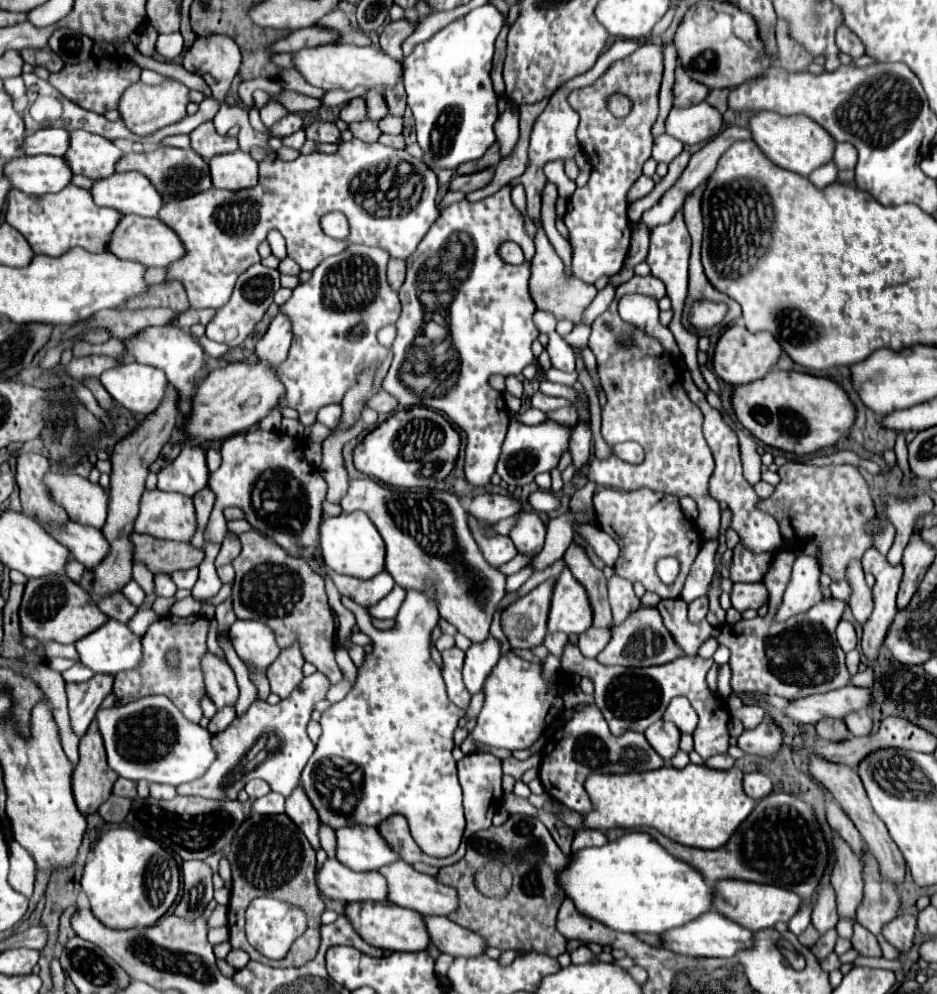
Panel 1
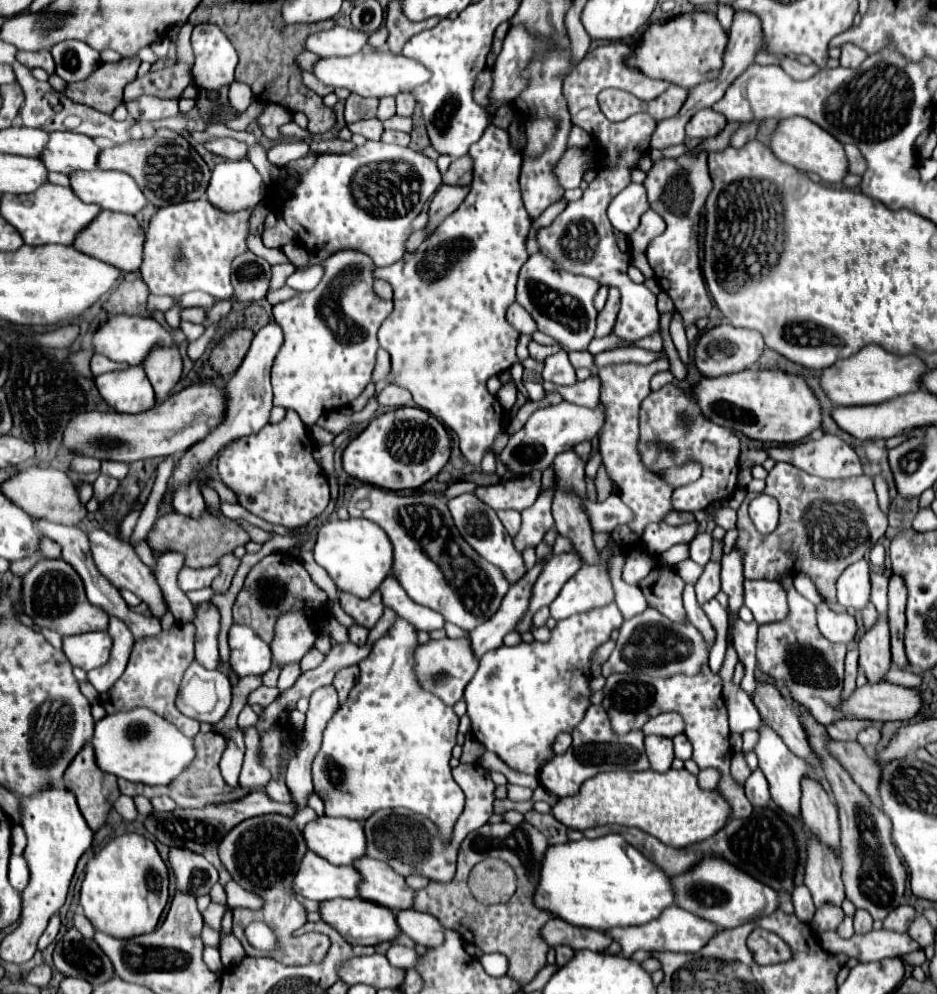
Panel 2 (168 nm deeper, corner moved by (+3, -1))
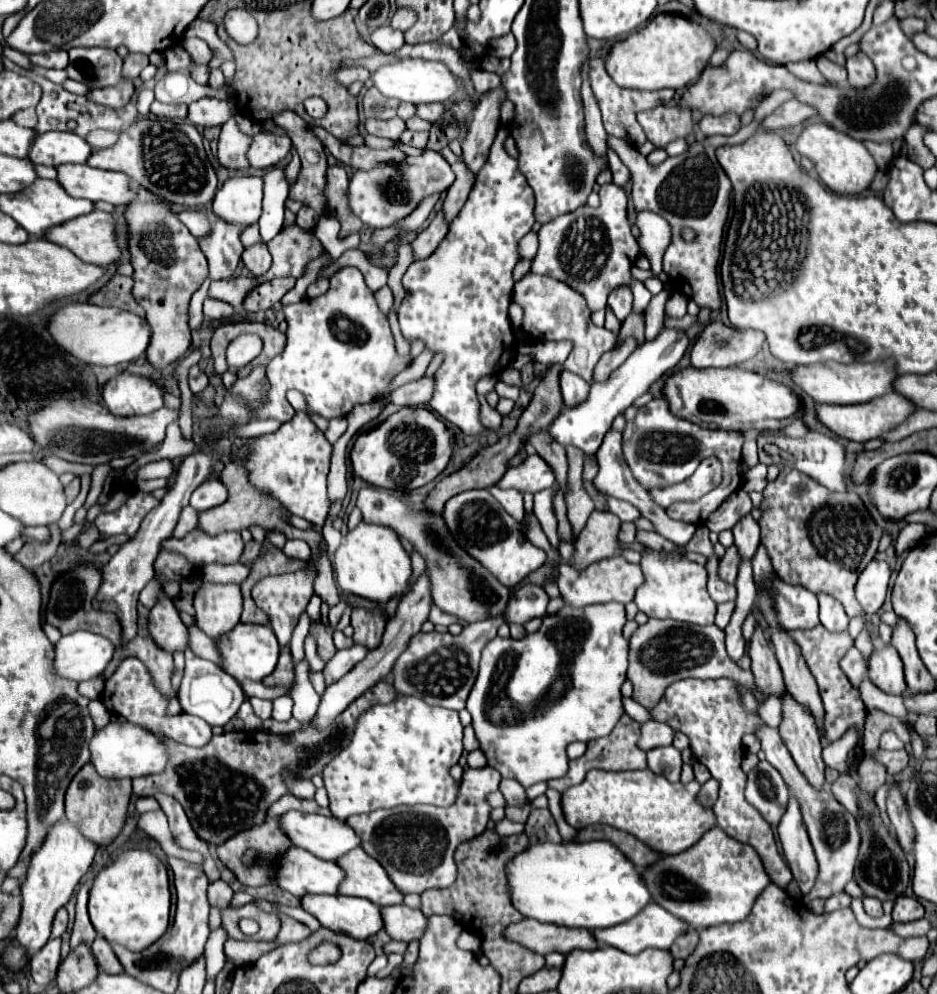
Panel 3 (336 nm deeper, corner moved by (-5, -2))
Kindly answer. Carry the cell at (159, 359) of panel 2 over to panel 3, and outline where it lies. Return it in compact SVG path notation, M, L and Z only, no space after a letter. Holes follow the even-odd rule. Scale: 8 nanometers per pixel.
M139 189L139 197L129 205L125 217L131 231L129 249L131 265L135 269L133 295L147 311L147 321L153 329L151 343L147 347L147 361L155 369L167 369L183 359L191 345L187 307L191 295L207 277L207 259L203 257L203 251L191 231L175 217L175 213L169 211L165 203L151 199L147 191Z

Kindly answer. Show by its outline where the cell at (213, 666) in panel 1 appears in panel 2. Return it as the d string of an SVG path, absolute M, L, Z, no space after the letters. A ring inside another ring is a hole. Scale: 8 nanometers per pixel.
M203 602L195 606L195 658L211 670L217 670L219 646L217 636L221 630L221 614L213 602Z

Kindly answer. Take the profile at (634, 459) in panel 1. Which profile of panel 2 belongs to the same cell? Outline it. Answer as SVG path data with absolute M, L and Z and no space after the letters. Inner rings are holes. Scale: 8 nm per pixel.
M661 358L647 366L625 362L625 364L609 364L599 368L601 378L601 402L607 406L607 418L601 434L601 456L607 474L617 486L621 500L635 512L635 520L629 524L639 536L649 522L661 522L667 510L671 510L671 494L673 486L661 480L659 476L647 472L643 462L639 460L637 440L639 440L639 404L651 392L649 380L653 374L669 370L669 360Z

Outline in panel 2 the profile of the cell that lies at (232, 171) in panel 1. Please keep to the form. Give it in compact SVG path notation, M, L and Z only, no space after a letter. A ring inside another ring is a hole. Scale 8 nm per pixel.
M249 160L221 162L215 166L207 200L223 212L241 212L265 198L265 184Z

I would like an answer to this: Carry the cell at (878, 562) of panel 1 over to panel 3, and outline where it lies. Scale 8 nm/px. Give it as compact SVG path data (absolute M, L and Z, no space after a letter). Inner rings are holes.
M877 645L869 657L869 679L891 695L903 695L907 691L903 677L903 663L897 649L889 645Z

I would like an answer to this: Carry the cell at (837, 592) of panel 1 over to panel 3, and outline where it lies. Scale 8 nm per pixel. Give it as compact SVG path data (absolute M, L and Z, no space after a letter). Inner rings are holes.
M873 559L859 575L859 581L855 585L855 597L867 615L873 615L881 609L887 595L889 577L891 577L889 565L877 559Z

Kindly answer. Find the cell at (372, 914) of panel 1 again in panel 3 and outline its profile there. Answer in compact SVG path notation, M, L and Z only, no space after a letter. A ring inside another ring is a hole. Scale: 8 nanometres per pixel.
M305 895L301 905L307 913L317 917L323 927L355 939L369 939L383 931L381 907L367 899L345 895Z

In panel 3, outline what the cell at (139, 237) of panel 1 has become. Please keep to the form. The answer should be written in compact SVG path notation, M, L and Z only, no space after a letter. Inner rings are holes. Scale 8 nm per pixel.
M93 211L93 213L83 215L79 219L67 221L67 225L57 225L47 233L47 239L61 245L61 247L67 247L85 263L107 267L111 263L121 261L121 249L119 249L117 231L115 231L115 219L111 213L105 213L105 211Z

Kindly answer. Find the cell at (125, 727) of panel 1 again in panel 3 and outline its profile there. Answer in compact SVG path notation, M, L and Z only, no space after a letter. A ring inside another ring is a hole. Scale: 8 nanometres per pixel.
M109 723L107 727L95 733L89 749L97 773L107 779L123 779L123 777L135 779L135 777L163 773L169 761L167 743L159 735L153 735L151 731L133 723Z

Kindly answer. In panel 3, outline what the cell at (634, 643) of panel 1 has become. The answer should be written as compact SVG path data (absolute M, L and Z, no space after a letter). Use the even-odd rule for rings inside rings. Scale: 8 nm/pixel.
M649 619L645 625L639 625L631 635L629 645L629 669L627 679L633 683L633 699L647 709L659 701L663 691L679 679L697 677L697 679L721 679L729 677L751 687L759 703L765 699L757 693L753 685L753 673L743 671L733 663L725 651L723 631L717 625L687 625L675 619Z

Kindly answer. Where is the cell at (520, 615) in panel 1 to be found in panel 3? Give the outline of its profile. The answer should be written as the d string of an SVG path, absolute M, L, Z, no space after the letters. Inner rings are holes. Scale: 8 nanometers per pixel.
M593 511L589 515L587 525L579 533L575 545L573 557L567 561L571 567L577 571L583 571L583 567L615 557L619 553L617 549L617 531L619 531L621 521L609 513L609 511Z

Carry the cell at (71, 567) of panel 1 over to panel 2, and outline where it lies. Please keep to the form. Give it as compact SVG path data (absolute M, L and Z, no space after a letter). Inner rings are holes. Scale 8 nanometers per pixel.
M41 536L41 546L39 546L39 550L43 552L45 558L59 558L59 556L61 556L61 548L59 548L51 538L47 538L47 536Z

